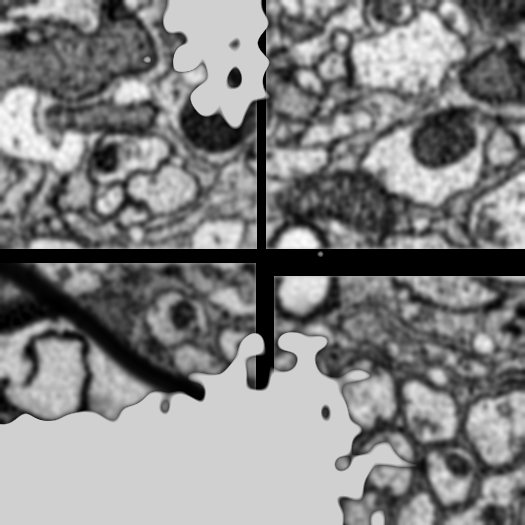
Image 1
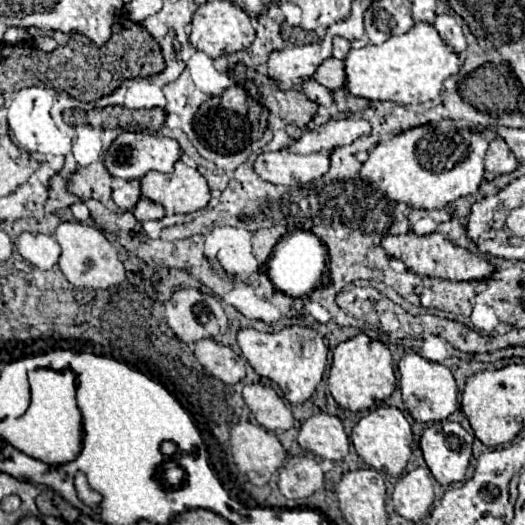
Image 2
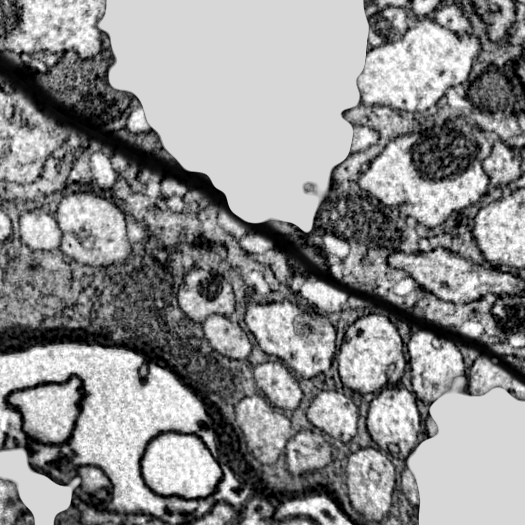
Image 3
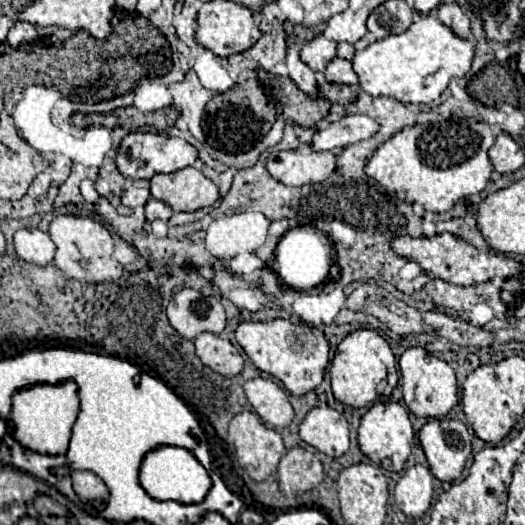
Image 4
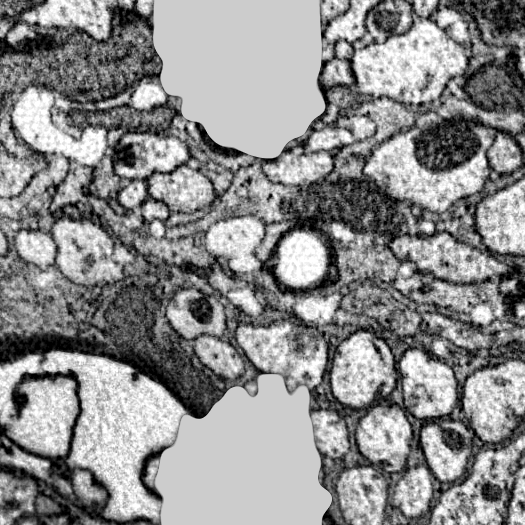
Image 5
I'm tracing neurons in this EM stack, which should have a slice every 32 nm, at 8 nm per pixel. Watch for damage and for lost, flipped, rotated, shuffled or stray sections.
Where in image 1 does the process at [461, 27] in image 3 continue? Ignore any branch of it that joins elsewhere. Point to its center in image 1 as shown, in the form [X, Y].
[455, 15]

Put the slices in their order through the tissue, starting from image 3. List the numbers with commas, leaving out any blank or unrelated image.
3, 4, 5, 1, 2

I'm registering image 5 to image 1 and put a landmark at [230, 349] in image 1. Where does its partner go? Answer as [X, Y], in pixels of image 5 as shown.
[248, 346]

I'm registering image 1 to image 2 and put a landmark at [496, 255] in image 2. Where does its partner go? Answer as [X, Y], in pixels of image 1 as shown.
[497, 282]

